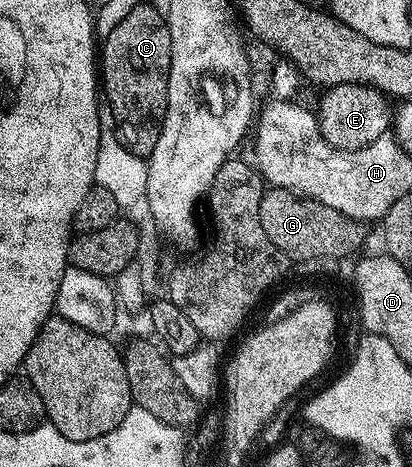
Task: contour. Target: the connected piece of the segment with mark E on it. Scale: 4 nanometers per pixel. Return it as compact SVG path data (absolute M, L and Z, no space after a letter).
M344 82L338 86L328 87L324 91L321 103L315 106L319 132L327 144L336 150L358 150L367 148L379 136L390 133L391 106L390 99L374 86L364 86L358 82Z

